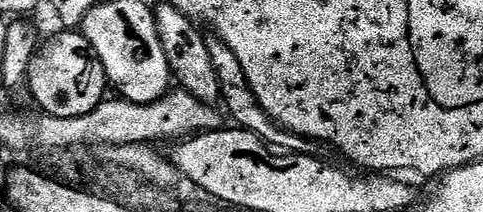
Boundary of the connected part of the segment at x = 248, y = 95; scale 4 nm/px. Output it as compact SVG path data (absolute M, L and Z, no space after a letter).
M217 38L207 39L208 54L212 54L212 66L216 66L216 76L220 82L221 101L226 104L224 112L227 117L231 116L233 123L246 132L256 134L274 148L281 148L283 152L295 152L305 156L321 157L324 152L323 145L317 140L309 140L307 136L298 136L294 132L287 132L286 129L279 126L277 122L262 109L252 86L248 82L248 74L244 74L244 66L240 66L240 58L228 50L228 46L222 40Z

